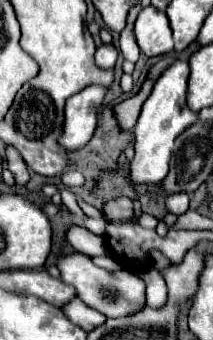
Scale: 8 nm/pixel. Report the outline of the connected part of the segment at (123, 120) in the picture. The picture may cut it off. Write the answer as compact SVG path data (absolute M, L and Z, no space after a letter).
M163 56L163 58L149 70L149 74L147 74L147 78L145 78L141 90L139 90L135 96L131 96L131 98L119 102L119 104L113 108L113 116L115 116L115 120L119 122L119 128L121 128L123 132L131 130L131 128L137 124L139 110L141 110L143 102L147 100L147 96L149 96L149 92L151 92L151 88L153 88L153 84L155 84L155 80L161 76L161 72L163 72L171 62L173 62L173 56Z

